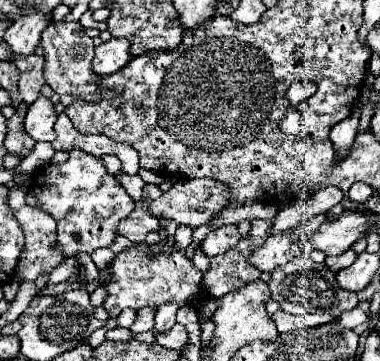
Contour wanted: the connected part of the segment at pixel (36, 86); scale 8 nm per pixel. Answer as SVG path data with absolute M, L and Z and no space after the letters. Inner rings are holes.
M20 56L16 60L20 70L20 94L26 104L32 104L40 96L40 88L44 86L44 58L42 56Z

